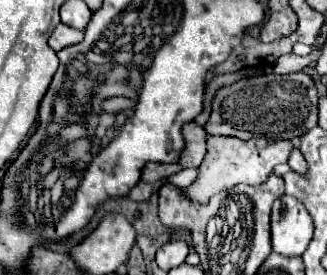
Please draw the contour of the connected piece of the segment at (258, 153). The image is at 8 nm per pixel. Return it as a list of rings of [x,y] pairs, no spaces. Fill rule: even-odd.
[[[208,135],[208,157],[204,159],[204,163],[200,165],[200,175],[198,179],[182,189],[190,199],[206,203],[208,197],[212,197],[214,193],[218,193],[220,189],[238,185],[238,183],[246,183],[246,185],[260,185],[264,183],[272,169],[278,163],[286,163],[290,153],[292,153],[294,145],[290,141],[270,141],[270,139],[236,139],[236,137],[210,137]]]

